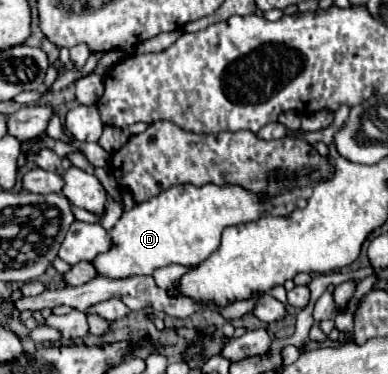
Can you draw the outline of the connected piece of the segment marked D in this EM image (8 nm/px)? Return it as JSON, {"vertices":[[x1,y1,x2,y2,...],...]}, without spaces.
{"vertices":[[177,185,169,187,163,191,159,197,153,197,151,201,139,203,133,209,125,211,121,219,115,223,113,229,107,231,111,239,111,247,105,253,99,253,91,263,97,271,99,277,109,277,109,279,127,279,133,275,151,275,155,269,165,267,165,265,185,265,193,267,205,261,211,253,219,249,221,243,221,233,225,227,237,225,237,223,247,223,259,219,263,199,255,193,247,193,245,189,239,189,237,185,203,185,203,189,195,189,193,185]]}

